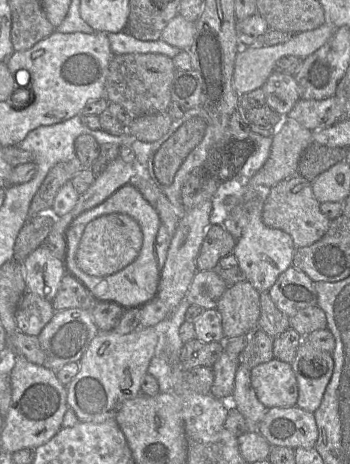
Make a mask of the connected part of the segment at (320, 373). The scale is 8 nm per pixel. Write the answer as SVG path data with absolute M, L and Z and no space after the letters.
M303 338L290 365L298 384L296 407L314 413L333 374L332 354L314 348Z

